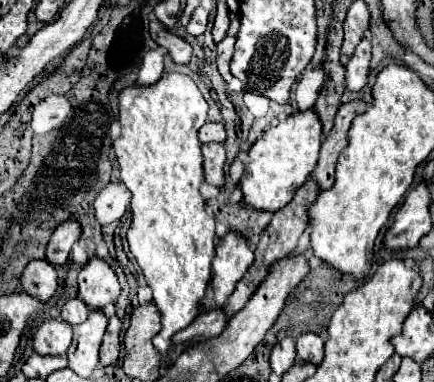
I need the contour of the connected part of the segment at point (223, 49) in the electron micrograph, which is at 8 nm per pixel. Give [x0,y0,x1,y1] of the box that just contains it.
[217,36,235,82]

